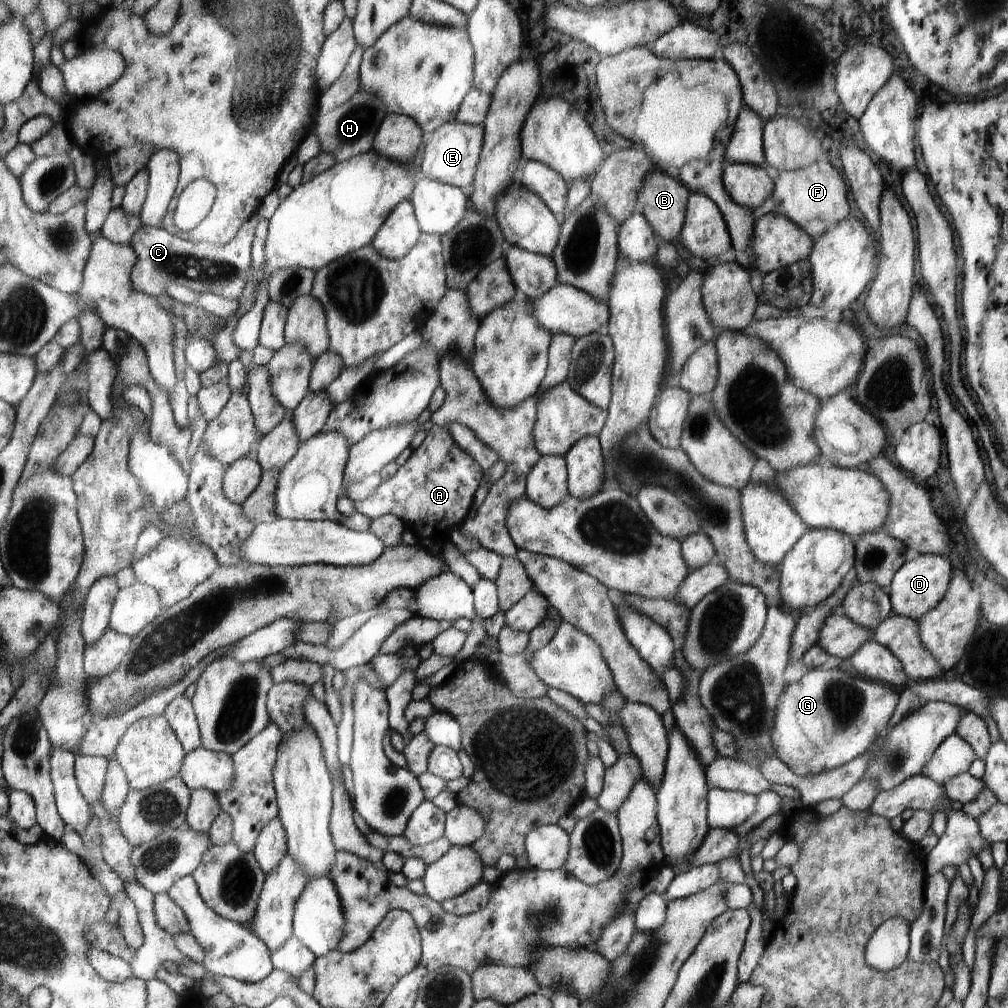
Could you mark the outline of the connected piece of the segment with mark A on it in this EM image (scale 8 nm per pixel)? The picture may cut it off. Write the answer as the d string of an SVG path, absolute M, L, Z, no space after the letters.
M433 425L426 431L426 438L412 450L405 464L386 481L381 481L376 492L354 503L359 513L377 519L388 513L399 518L406 528L415 532L418 540L448 542L452 531L460 528L471 510L473 498L485 476L476 459L461 449L445 427Z

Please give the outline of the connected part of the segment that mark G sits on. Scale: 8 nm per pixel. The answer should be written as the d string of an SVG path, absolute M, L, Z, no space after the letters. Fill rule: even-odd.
M813 668L797 682L786 686L778 698L774 726L770 733L771 745L775 755L786 766L800 776L820 775L823 772L841 767L858 755L864 754L873 742L878 740L882 730L886 730L894 708L899 704L896 690L884 682L872 679L850 678L848 669Z

